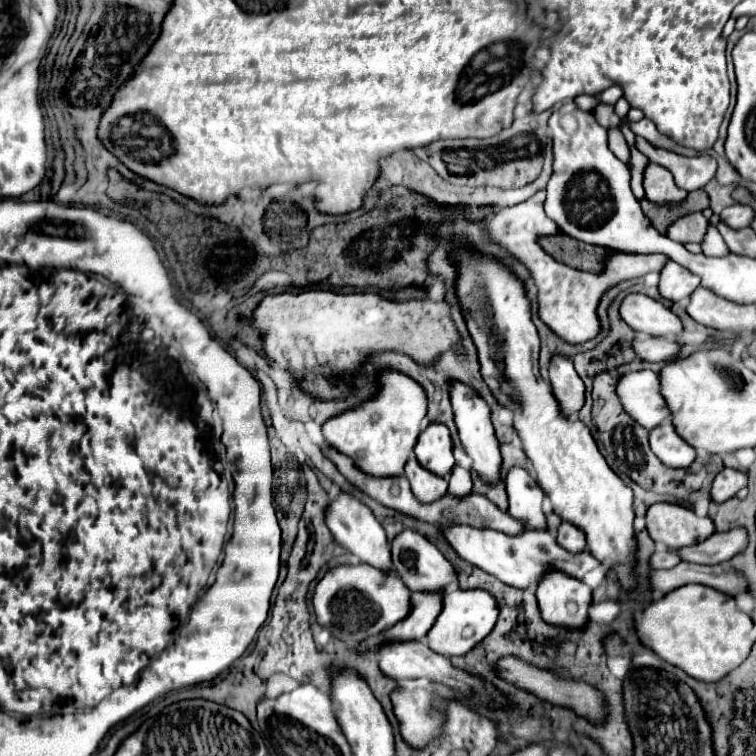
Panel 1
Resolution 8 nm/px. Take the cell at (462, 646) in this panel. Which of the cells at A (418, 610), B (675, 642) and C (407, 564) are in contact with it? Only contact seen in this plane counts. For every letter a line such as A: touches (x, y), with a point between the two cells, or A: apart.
A: touches (436, 616)
B: apart
C: touches (451, 588)

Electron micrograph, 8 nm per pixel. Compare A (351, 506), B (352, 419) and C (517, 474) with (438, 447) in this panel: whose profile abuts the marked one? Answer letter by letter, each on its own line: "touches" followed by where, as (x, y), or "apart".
A: apart
B: touches (415, 443)
C: apart

